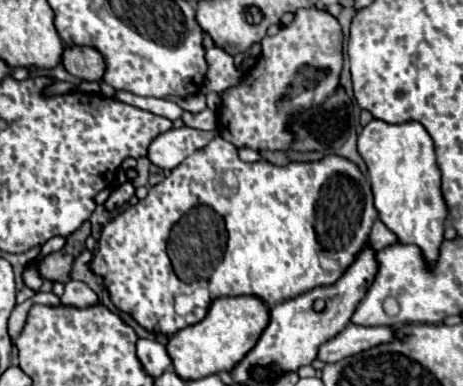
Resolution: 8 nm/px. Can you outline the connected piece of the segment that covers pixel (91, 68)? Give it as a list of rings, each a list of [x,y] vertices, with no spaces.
[[[65,47],[61,63],[67,73],[85,81],[101,81],[105,73],[105,61],[93,47]]]

